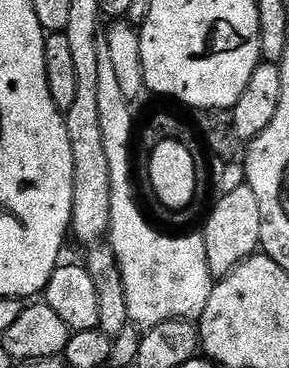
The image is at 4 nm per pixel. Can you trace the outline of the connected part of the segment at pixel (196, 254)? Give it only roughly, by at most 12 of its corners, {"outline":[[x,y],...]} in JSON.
{"outline":[[97,40],[113,188],[109,244],[131,322],[197,320],[213,285],[199,232],[154,230],[131,187],[133,104]]}

